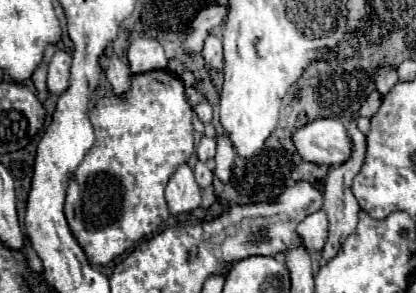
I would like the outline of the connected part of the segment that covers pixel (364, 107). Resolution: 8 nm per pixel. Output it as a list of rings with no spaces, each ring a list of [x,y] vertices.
[[[374,91],[374,93],[370,93],[370,97],[366,97],[366,101],[360,105],[360,109],[352,115],[352,119],[350,119],[350,123],[348,123],[348,133],[350,133],[350,143],[354,145],[354,149],[352,149],[352,153],[350,153],[350,161],[346,161],[346,163],[342,163],[342,165],[336,165],[336,167],[330,167],[328,169],[328,173],[326,173],[326,177],[324,177],[324,211],[326,211],[326,215],[328,215],[328,221],[330,221],[330,237],[328,237],[328,243],[324,245],[324,249],[322,249],[322,263],[326,263],[326,261],[330,261],[336,253],[338,253],[338,249],[342,247],[342,241],[350,235],[350,233],[354,233],[354,229],[356,229],[356,225],[358,225],[358,213],[360,213],[360,207],[358,207],[358,201],[354,199],[354,195],[352,195],[352,191],[350,191],[350,183],[352,183],[352,179],[356,177],[356,173],[360,171],[360,167],[362,167],[362,163],[364,163],[364,153],[366,153],[366,135],[362,135],[360,131],[358,131],[358,127],[356,127],[356,121],[360,119],[360,117],[372,117],[376,111],[378,111],[378,107],[380,107],[380,99],[382,99],[382,95],[378,93],[378,91]]]

